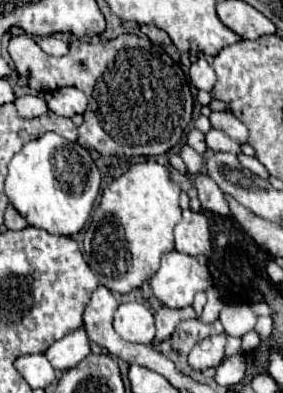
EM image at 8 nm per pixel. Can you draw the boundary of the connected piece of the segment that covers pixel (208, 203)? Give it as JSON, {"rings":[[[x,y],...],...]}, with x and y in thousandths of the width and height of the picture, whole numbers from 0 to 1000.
{"rings":[[[735,445],[686,450],[686,476],[700,481],[700,506],[714,511],[714,532],[735,532],[770,547],[813,547],[813,527],[792,491]]]}

